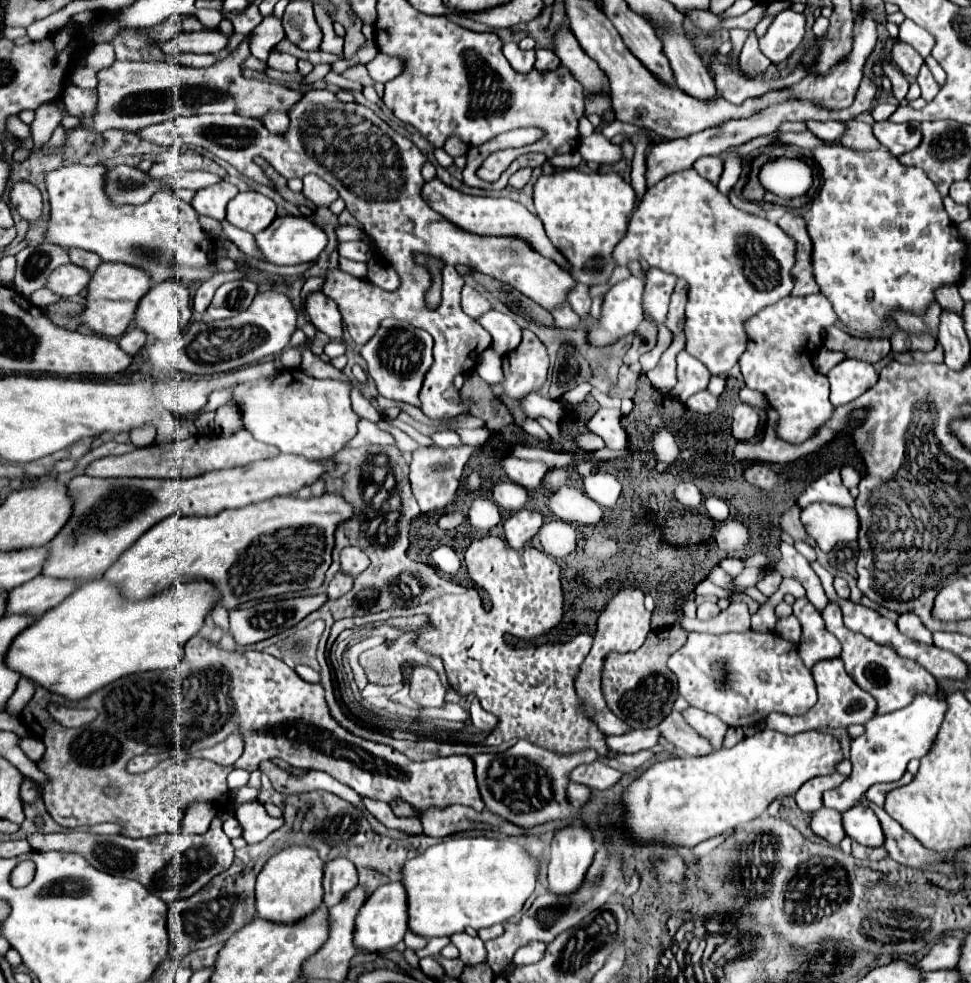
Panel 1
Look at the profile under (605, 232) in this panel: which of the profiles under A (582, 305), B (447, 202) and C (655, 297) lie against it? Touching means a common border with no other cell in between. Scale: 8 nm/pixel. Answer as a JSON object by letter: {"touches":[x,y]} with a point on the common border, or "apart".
{"A":{"touches":[583,283]},"B":{"touches":[551,242]},"C":"apart"}

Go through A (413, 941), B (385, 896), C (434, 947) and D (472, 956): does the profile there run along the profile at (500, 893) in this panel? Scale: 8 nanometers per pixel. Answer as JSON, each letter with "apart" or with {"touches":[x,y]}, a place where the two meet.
{"A":{"touches":[417,934]},"B":{"touches":[407,903]},"C":{"touches":[438,937]},"D":{"touches":[456,933]}}

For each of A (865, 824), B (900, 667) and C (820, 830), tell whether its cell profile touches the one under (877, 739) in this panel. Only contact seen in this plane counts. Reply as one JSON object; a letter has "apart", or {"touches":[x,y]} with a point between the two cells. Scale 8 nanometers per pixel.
{"A":{"touches":[849,808]},"B":{"touches":[908,704]},"C":{"touches":[832,808]}}

